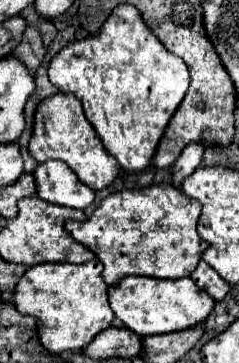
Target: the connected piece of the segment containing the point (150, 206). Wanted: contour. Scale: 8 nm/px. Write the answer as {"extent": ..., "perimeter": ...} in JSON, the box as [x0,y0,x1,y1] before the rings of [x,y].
{"extent":[66,183,208,285],"perimeter":[[[156,183],[144,189],[132,189],[132,191],[118,191],[108,195],[92,213],[90,219],[78,223],[68,221],[66,231],[82,245],[86,245],[104,265],[102,277],[108,285],[118,283],[126,275],[150,275],[156,279],[180,279],[188,277],[198,261],[202,259],[202,253],[208,249],[208,243],[200,239],[196,231],[196,223],[200,217],[202,205],[196,199],[184,197],[180,189],[176,189],[172,183]]]}

